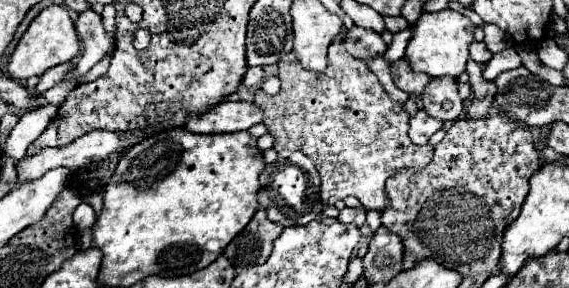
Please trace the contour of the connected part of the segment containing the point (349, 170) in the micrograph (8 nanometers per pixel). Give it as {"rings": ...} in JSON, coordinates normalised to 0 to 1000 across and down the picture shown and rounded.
{"rings":[[[601,108],[580,156],[576,233],[566,253],[534,240],[517,184],[506,184],[489,219],[496,309],[489,330],[450,316],[446,358],[467,392],[464,434],[482,469],[482,517],[506,552],[506,517],[524,517],[541,538],[562,615],[569,712],[587,712],[598,691],[626,684],[640,726],[671,733],[682,712],[675,635],[710,580],[749,580],[759,559],[763,510],[735,510],[717,476],[721,399],[710,358],[682,337],[661,260],[640,212],[615,198],[605,170],[608,115]]]}

